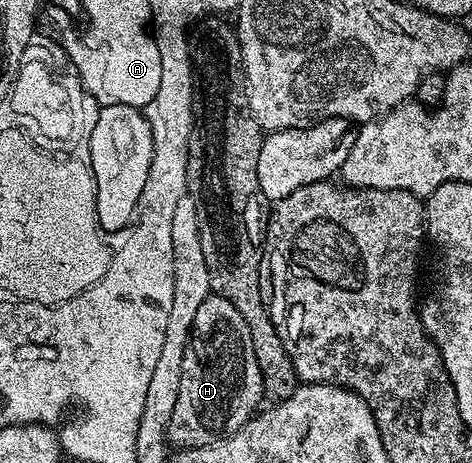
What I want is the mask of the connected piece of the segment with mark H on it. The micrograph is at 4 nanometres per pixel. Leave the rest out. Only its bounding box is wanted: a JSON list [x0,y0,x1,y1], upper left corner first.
[166,292,263,446]

